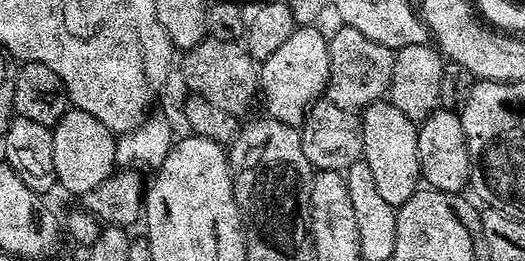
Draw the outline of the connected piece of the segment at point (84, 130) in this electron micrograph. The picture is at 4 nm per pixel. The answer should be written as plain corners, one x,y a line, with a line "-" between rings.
69,109
52,128
52,140
56,181
70,194
82,197
113,175
117,166
115,155
117,136
110,129
106,129
106,125
98,121
98,117
90,117
90,113
85,111

